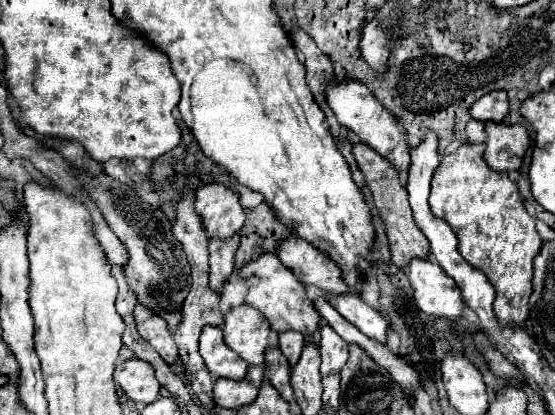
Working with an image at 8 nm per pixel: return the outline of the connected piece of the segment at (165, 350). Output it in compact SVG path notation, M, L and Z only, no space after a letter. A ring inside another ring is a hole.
M136 304L136 308L134 308L134 320L136 320L138 334L146 342L150 342L156 348L156 352L168 364L174 364L178 360L178 348L176 348L176 342L172 340L172 336L168 332L166 322L160 316L156 316L152 310L144 308L142 304Z

